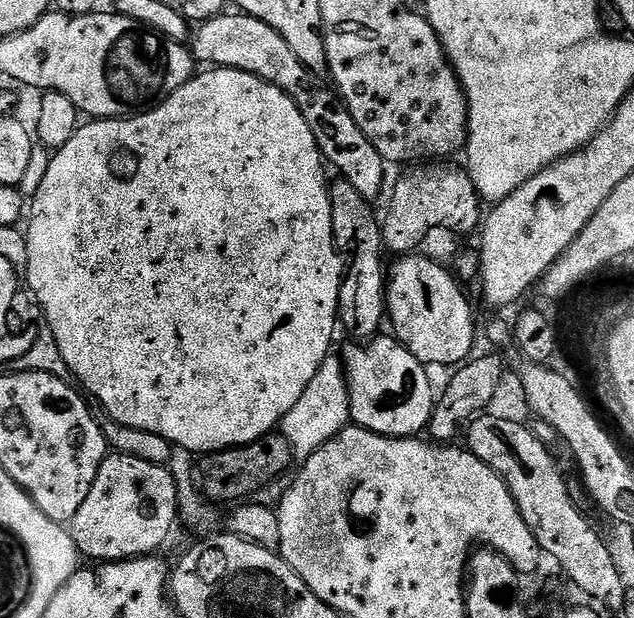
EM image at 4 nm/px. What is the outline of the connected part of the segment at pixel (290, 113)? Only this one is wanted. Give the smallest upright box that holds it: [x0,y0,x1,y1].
[24,67,344,456]

